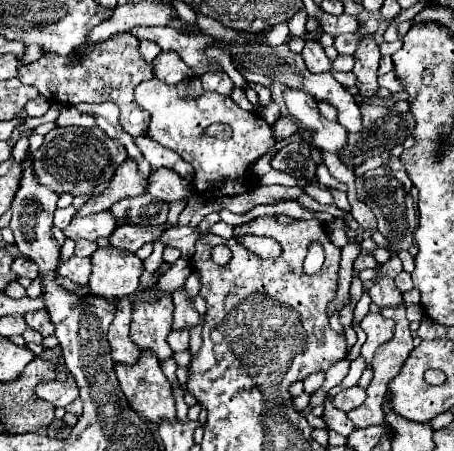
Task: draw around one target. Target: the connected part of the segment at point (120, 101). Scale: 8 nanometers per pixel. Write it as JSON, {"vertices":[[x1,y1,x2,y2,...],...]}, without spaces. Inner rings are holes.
{"vertices":[[118,33,110,39,96,43,88,49,84,49,80,55,68,55,60,57,54,53,46,53,30,65,20,67,18,79,26,85,32,85,38,89,38,93,50,101,60,105,78,105,78,103,104,103,112,101,120,107,120,125,126,133,132,137,142,135,142,131,150,125,150,113,144,111,134,101,134,89,138,83,148,81,154,77,154,65,144,61,140,55,140,43,130,33]]}

